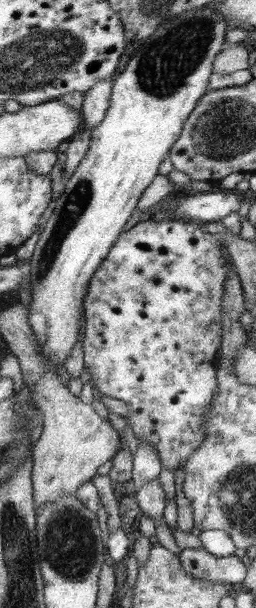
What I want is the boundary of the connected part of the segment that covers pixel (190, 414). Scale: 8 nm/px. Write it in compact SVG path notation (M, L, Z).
M165 219L161 221L141 220L130 230L121 233L117 244L111 247L107 258L99 265L97 272L90 280L88 292L85 297L85 336L83 337L84 367L91 374L90 383L97 387L101 395L120 399L128 405L126 418L131 431L138 439L138 443L146 441L150 443L161 460L162 468L178 469L185 461L190 459L196 449L202 447L206 441L206 421L208 413L212 409L212 401L215 400L215 393L218 389L218 364L220 345L222 342L222 321L223 309L221 309L221 298L223 298L225 280L227 280L227 259L228 252L221 249L221 242L216 235L204 231L199 223L179 219Z

